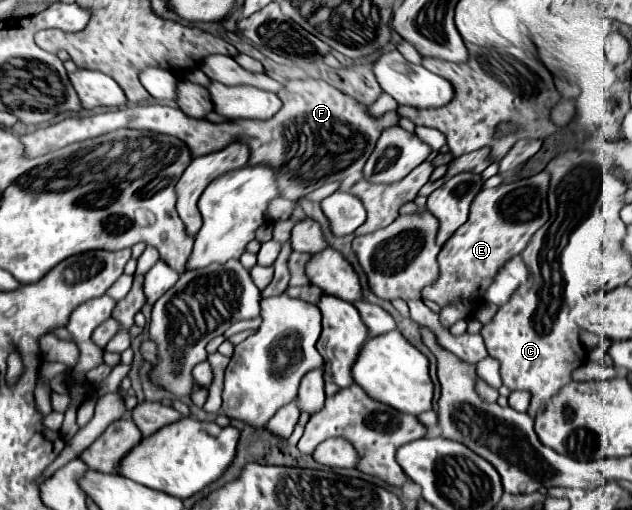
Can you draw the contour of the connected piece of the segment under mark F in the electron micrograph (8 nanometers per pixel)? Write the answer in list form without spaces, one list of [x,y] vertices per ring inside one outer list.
[[[289,80],[287,86],[279,92],[283,100],[283,108],[269,120],[235,120],[213,124],[207,120],[197,120],[183,114],[179,108],[169,108],[161,104],[149,106],[133,106],[133,108],[117,108],[111,112],[85,116],[85,118],[65,118],[53,126],[39,128],[31,134],[21,136],[25,144],[27,156],[41,156],[73,142],[83,142],[89,138],[97,138],[121,128],[133,130],[149,130],[157,134],[167,134],[183,140],[193,156],[201,156],[205,152],[215,152],[217,148],[225,148],[229,142],[245,142],[251,150],[251,164],[257,160],[265,160],[277,168],[277,182],[281,184],[281,196],[289,200],[299,200],[319,188],[325,182],[339,180],[339,190],[355,194],[361,198],[367,208],[367,220],[361,224],[355,234],[371,234],[379,228],[385,228],[399,216],[399,206],[415,200],[421,186],[429,180],[433,172],[431,162],[423,162],[413,169],[397,186],[379,186],[365,180],[361,168],[373,150],[381,128],[389,128],[389,124],[397,124],[397,112],[387,112],[383,118],[375,120],[367,114],[367,108],[357,104],[353,98],[341,94],[333,86],[323,80]]]

